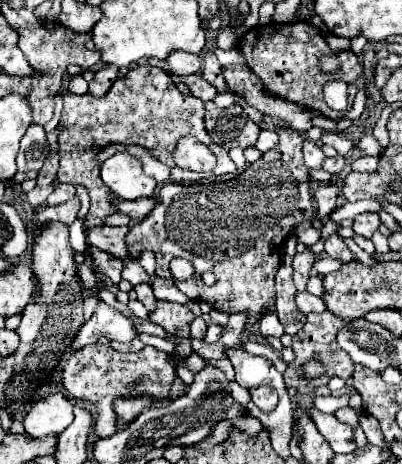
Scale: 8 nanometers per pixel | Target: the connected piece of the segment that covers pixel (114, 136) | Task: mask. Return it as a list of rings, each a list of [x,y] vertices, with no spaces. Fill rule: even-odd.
[[[138,65],[130,69],[124,77],[116,79],[116,83],[110,87],[110,91],[104,97],[94,97],[90,93],[86,95],[64,93],[62,101],[64,101],[64,111],[62,111],[60,125],[58,125],[58,155],[60,155],[58,181],[72,183],[72,185],[84,185],[88,189],[90,211],[86,215],[86,229],[94,225],[102,225],[104,217],[114,213],[112,203],[108,203],[110,189],[102,183],[98,165],[94,161],[96,153],[110,143],[146,147],[160,161],[176,169],[174,175],[178,181],[200,181],[200,179],[210,179],[210,177],[222,177],[222,175],[236,171],[236,165],[230,159],[228,151],[216,145],[204,129],[204,103],[192,95],[184,95],[182,91],[178,91],[176,85],[170,81],[170,75],[158,67]],[[186,135],[196,137],[216,155],[218,163],[214,171],[190,173],[190,171],[182,171],[176,165],[172,165],[176,143],[178,139]]]

